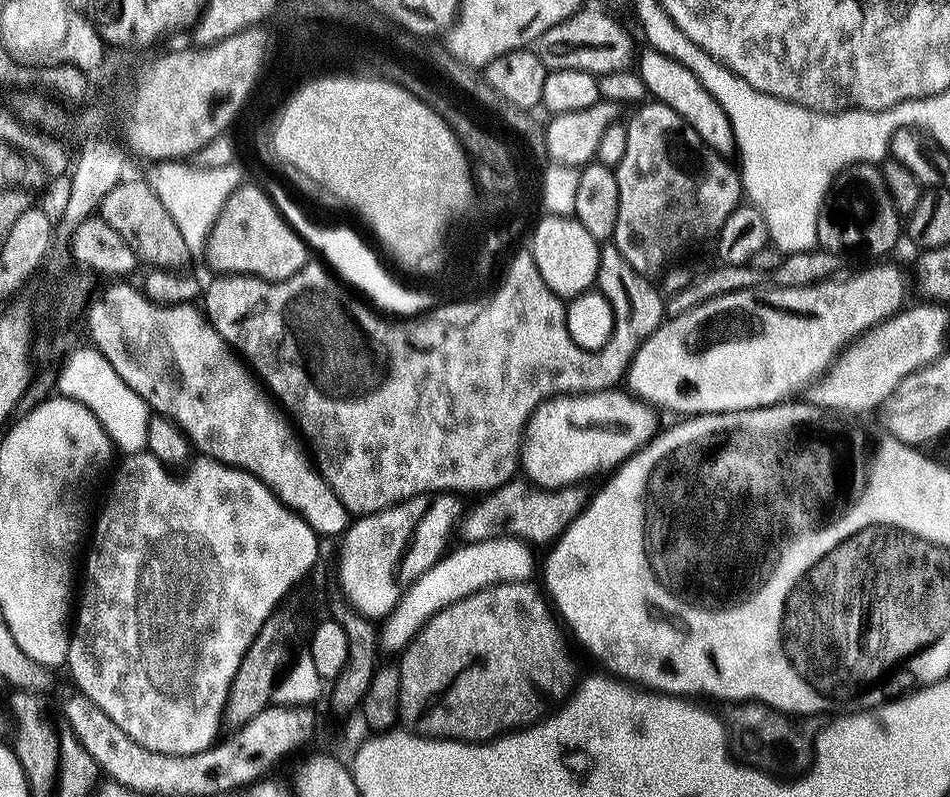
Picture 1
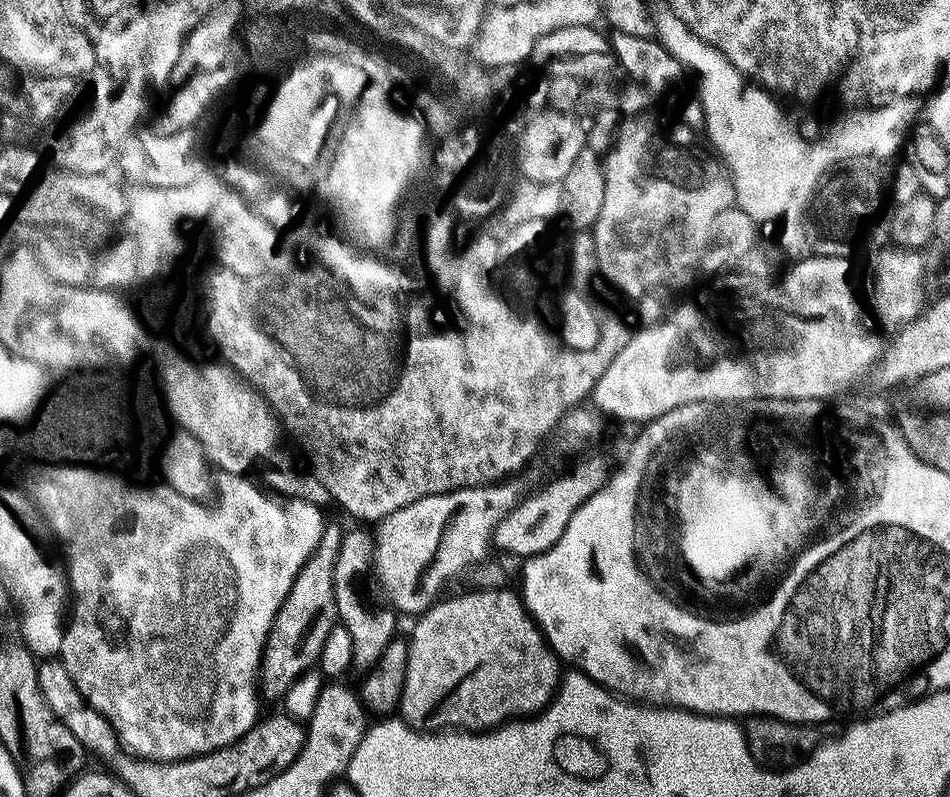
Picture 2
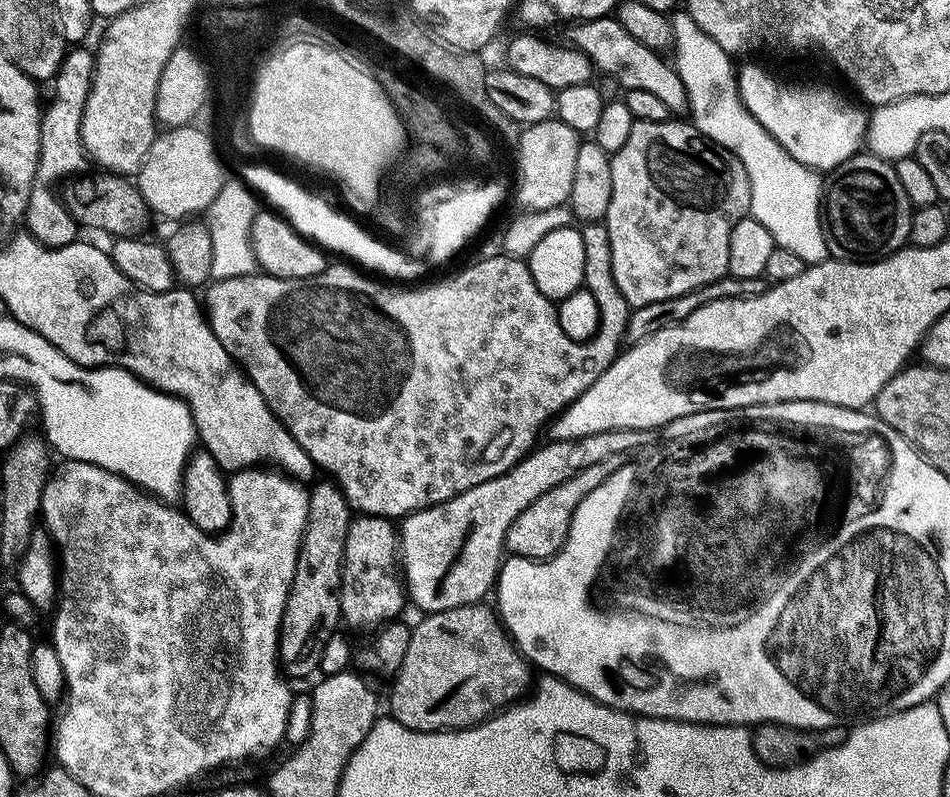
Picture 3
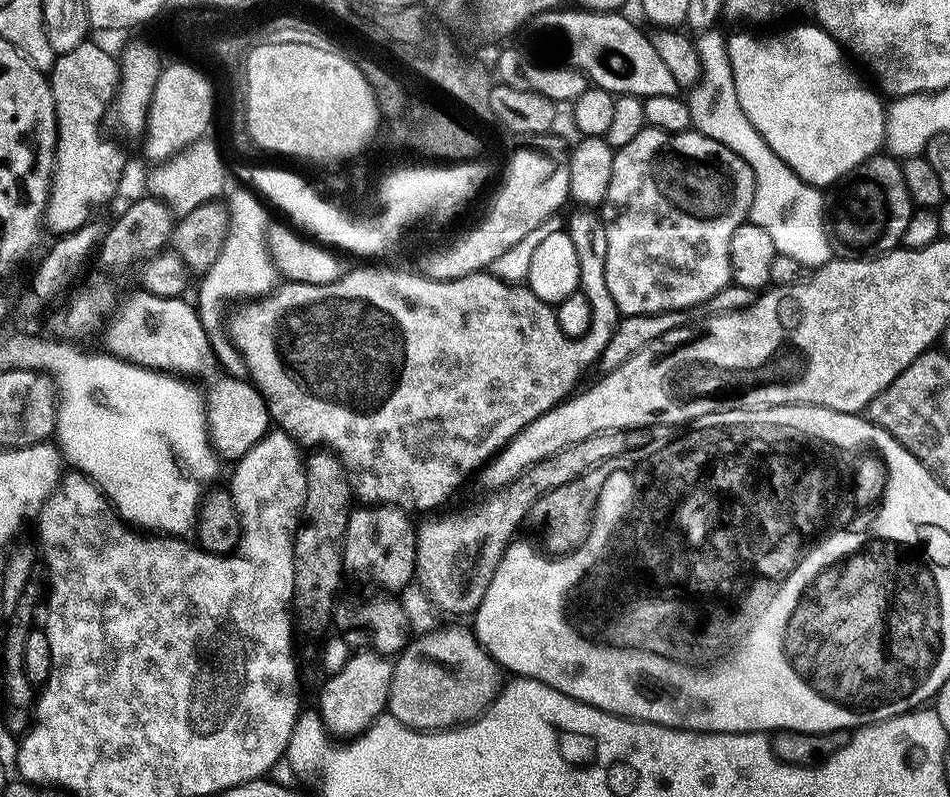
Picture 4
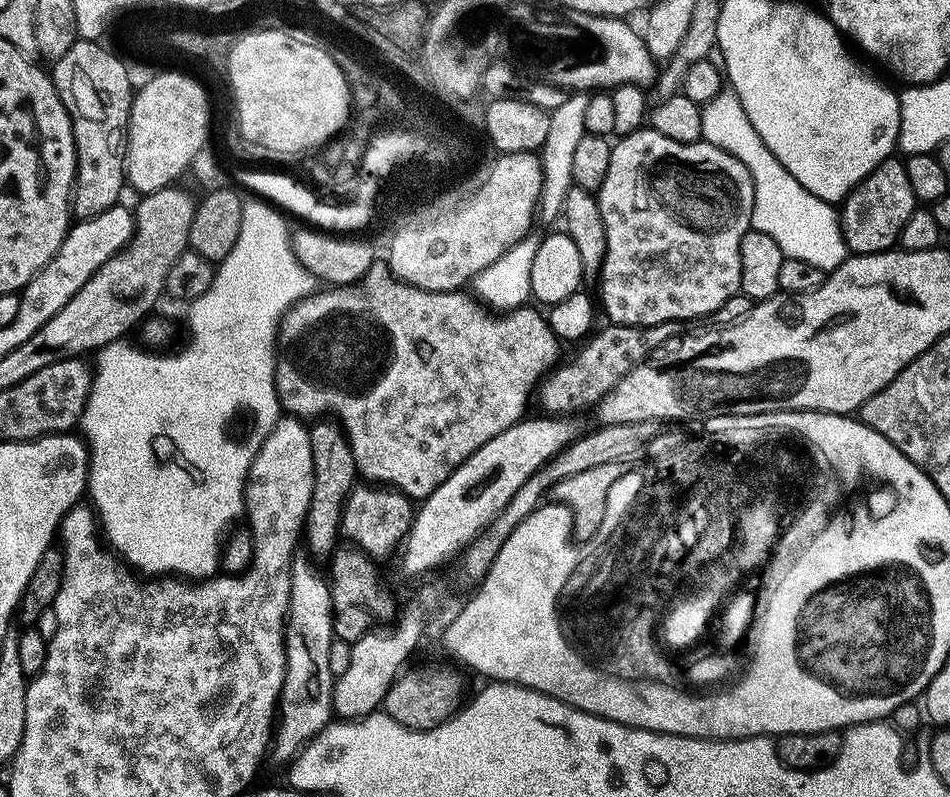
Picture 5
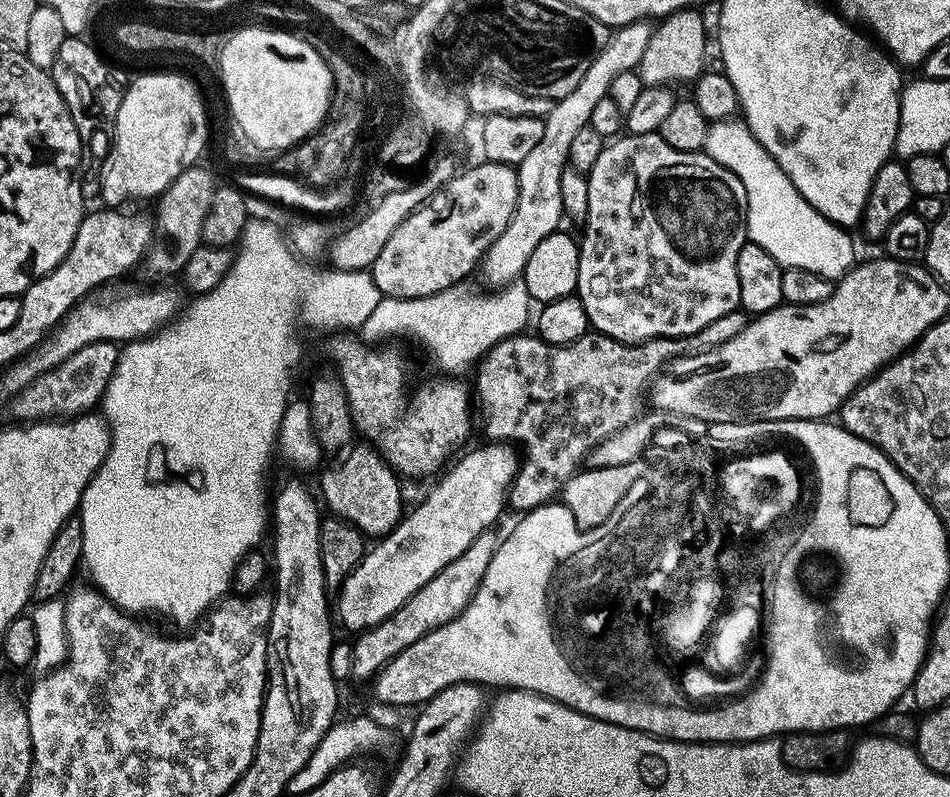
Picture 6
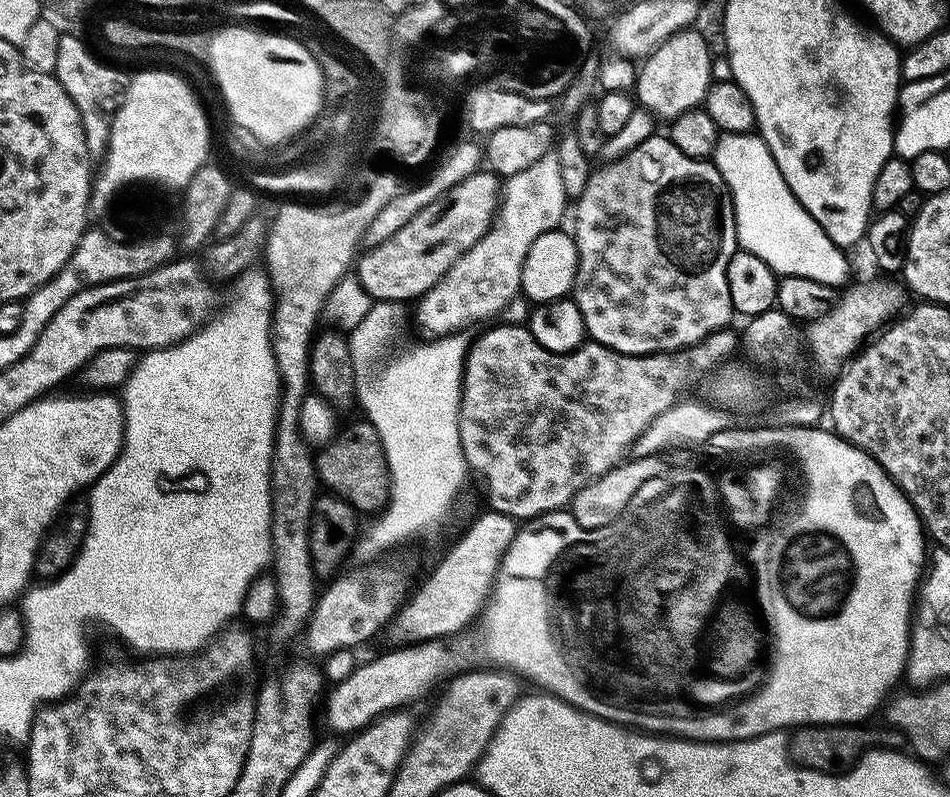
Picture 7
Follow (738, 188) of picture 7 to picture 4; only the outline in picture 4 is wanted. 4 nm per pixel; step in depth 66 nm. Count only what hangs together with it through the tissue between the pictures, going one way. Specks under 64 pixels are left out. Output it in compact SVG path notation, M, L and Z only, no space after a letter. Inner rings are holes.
M720 30L703 33L695 41L695 49L700 55L703 79L690 92L692 128L726 146L752 167L756 175L756 197L750 220L774 238L777 253L802 262L813 270L825 268L834 258L830 224L824 221L825 193L807 184L786 162L782 162L782 158L778 158L778 154L774 154L774 150L770 150L768 143L760 137L750 118L746 118L734 86L734 70L730 66L726 36Z

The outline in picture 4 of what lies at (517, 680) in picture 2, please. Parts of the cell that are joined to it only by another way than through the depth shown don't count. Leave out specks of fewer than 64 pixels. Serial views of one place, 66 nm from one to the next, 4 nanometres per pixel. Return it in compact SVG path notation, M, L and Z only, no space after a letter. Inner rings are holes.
M471 627L440 628L421 640L420 637L413 639L408 649L400 653L395 661L388 712L412 732L446 732L479 720L488 711L488 707L500 697L505 683L505 673L496 663L496 659L480 644L480 639Z

